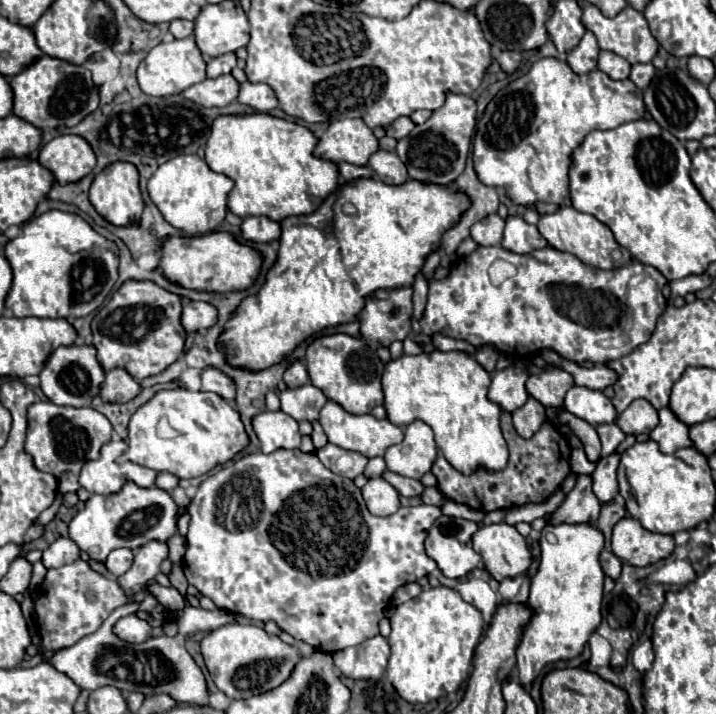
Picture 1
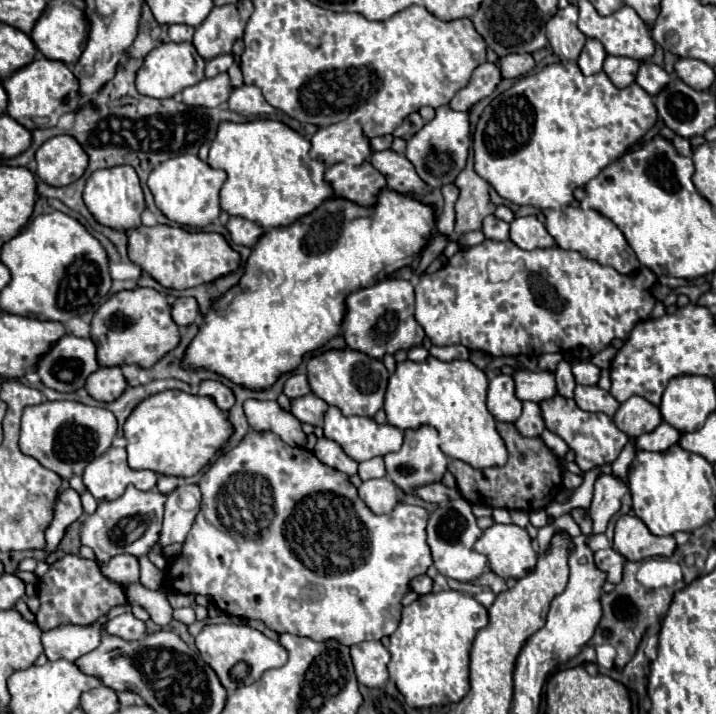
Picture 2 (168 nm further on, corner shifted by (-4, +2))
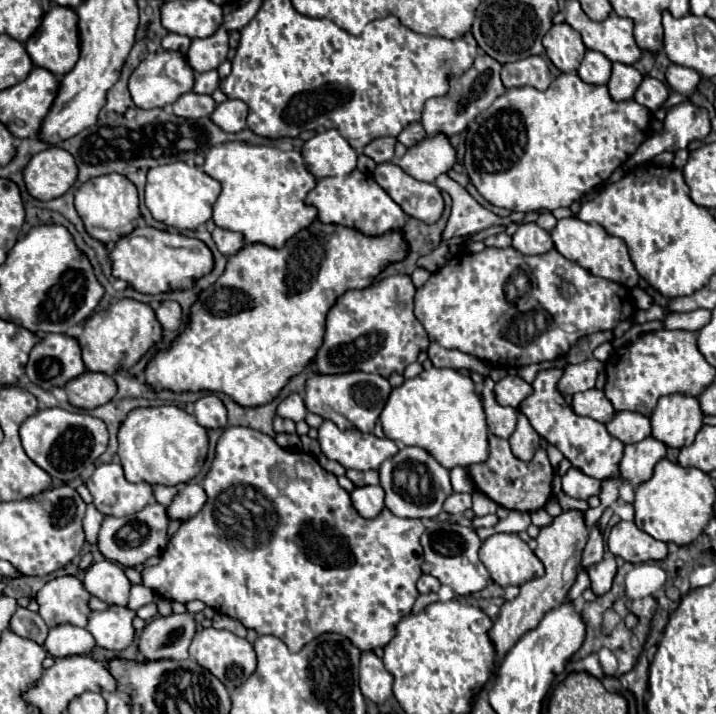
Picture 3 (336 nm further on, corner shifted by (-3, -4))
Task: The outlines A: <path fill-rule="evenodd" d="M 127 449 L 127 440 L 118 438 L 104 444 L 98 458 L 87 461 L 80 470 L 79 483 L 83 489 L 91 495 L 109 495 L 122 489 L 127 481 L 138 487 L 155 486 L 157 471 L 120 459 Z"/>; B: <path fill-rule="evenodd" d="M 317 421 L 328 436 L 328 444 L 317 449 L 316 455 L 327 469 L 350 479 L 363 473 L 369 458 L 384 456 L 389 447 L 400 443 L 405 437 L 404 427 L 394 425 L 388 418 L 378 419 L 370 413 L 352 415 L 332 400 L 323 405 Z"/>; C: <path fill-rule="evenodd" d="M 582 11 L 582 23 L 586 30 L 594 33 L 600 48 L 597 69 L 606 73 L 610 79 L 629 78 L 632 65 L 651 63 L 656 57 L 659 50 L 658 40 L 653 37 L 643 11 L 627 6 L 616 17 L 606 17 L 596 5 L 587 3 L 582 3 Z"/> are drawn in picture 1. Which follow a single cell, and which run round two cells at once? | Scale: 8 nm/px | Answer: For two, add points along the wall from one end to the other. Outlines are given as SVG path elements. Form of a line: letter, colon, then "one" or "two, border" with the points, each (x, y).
A: one
B: two, border (328, 442), (350, 450), (358, 450), (368, 458)
C: two, border (600, 50), (606, 49), (615, 52), (632, 64)

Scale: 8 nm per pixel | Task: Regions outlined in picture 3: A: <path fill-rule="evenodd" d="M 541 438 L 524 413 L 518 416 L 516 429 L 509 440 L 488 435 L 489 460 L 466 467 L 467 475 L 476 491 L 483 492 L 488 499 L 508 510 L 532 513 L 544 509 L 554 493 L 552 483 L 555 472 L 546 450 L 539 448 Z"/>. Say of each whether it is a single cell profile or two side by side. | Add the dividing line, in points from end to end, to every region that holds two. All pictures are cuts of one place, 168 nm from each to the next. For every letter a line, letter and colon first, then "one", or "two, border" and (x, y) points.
A: two, border (508, 440), (510, 450), (522, 460), (528, 460), (538, 447)

